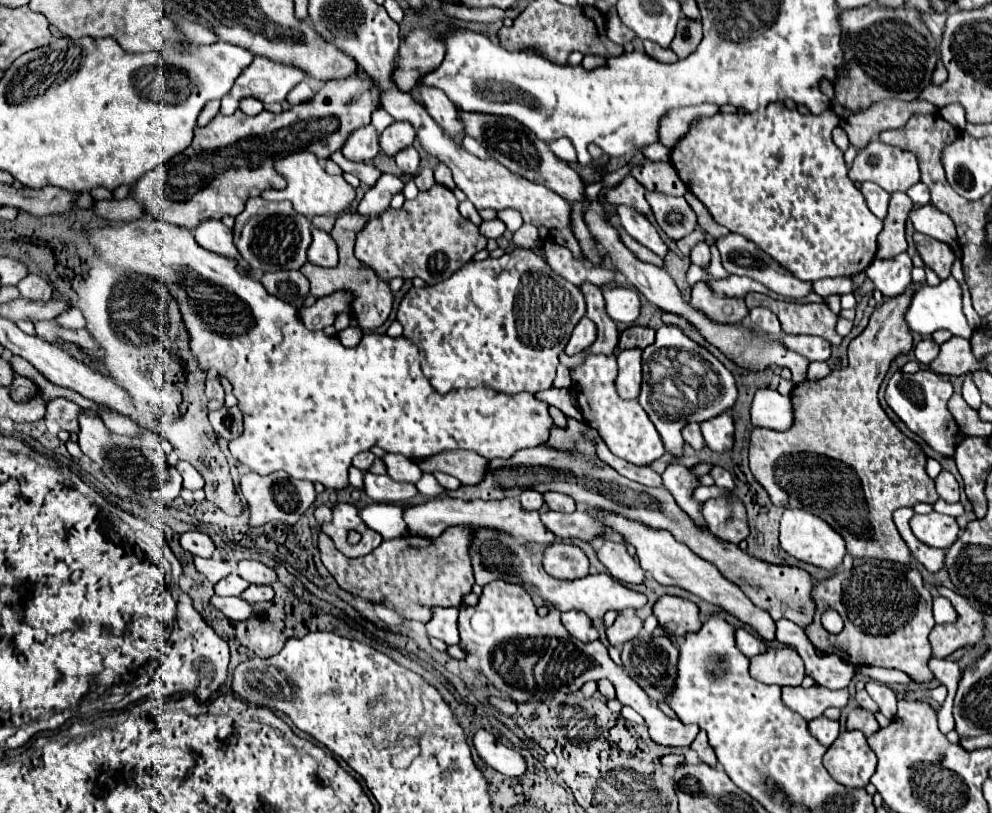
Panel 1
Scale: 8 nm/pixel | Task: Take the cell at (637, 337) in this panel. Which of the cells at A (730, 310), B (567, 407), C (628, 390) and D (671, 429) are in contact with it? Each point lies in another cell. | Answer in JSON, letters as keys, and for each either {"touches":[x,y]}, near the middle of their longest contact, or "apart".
{"A":"apart","B":"apart","C":{"touches":[631,348]},"D":{"touches":[653,341]}}

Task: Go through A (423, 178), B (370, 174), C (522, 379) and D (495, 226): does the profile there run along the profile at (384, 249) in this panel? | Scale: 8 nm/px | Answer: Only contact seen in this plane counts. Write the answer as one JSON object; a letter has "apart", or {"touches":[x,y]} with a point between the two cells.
{"A":{"touches":[429,189]},"B":"apart","C":{"touches":[450,276]},"D":{"touches":[481,233]}}

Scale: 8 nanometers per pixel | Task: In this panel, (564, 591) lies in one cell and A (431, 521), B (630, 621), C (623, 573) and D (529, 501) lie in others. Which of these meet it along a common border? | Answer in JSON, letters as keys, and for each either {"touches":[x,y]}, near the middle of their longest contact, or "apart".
{"A":{"touches":[501,530]},"B":{"touches":[626,611]},"C":{"touches":[617,579]},"D":"apart"}

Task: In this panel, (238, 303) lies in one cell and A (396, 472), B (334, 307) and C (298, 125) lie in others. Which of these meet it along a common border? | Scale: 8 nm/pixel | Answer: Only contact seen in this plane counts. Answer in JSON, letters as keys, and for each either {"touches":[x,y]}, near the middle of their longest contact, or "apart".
{"A":{"touches":[408,458]},"B":{"touches":[303,323]},"C":{"touches":[168,222]}}

